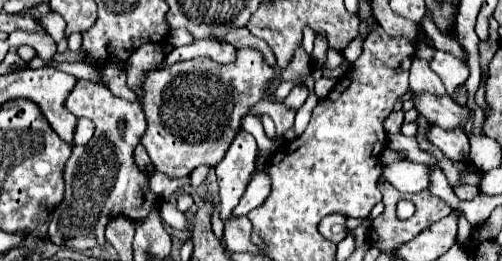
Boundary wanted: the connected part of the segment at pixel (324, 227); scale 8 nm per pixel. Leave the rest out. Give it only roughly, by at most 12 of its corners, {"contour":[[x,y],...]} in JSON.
{"contour":[[341,213],[327,215],[319,233],[339,243],[349,235]]}

